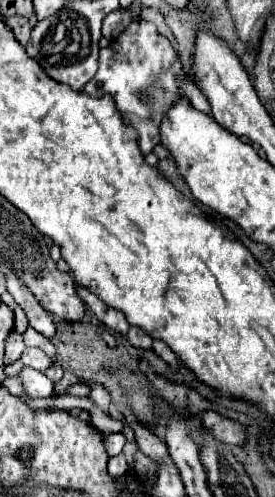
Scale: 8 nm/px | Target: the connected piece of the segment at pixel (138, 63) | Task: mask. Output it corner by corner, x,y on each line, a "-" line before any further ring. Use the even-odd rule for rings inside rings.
133,19
119,37
111,39
109,45
99,51
99,71
91,81
87,81
83,93
91,97
111,93
123,119
137,129
139,149
147,155
155,145
159,145
159,125
165,111
175,99
185,99
185,93
177,85
179,77
187,79
187,73
183,71
173,43
157,31
155,23

